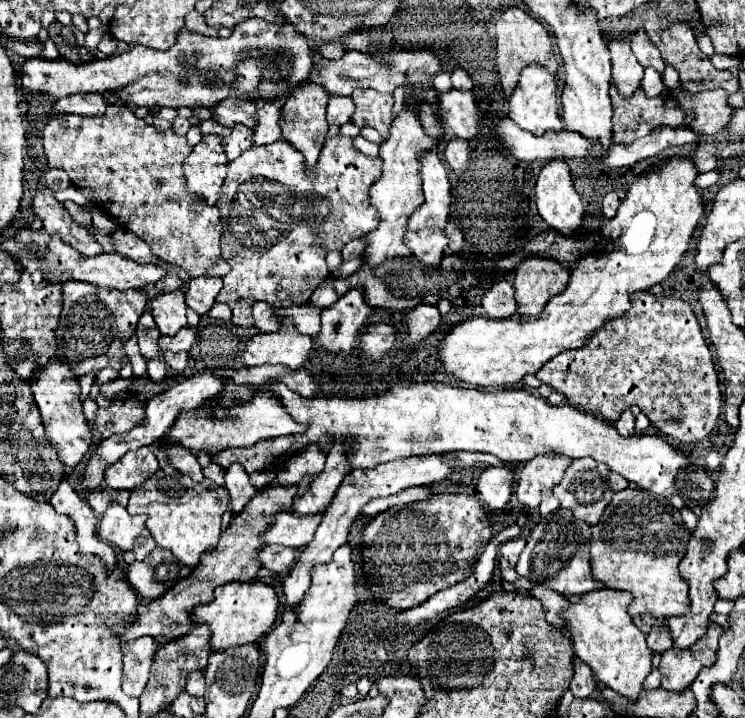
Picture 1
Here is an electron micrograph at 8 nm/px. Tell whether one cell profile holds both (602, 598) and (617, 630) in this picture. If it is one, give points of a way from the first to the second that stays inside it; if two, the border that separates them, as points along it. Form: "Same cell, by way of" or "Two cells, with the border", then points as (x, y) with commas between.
Same cell, by way of (612, 614)

